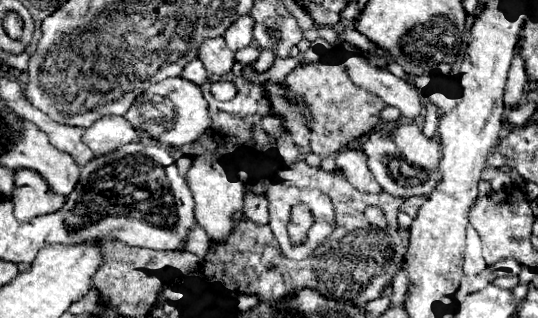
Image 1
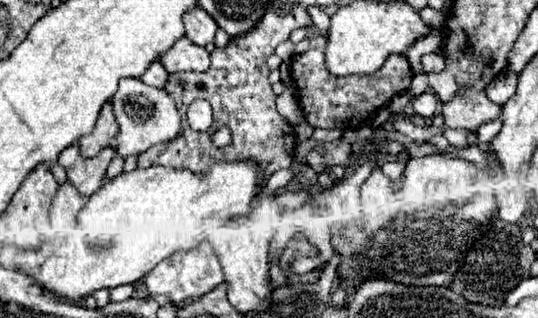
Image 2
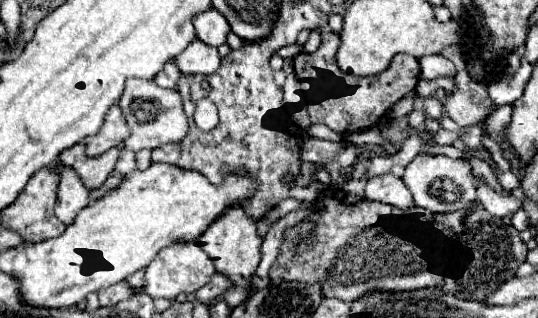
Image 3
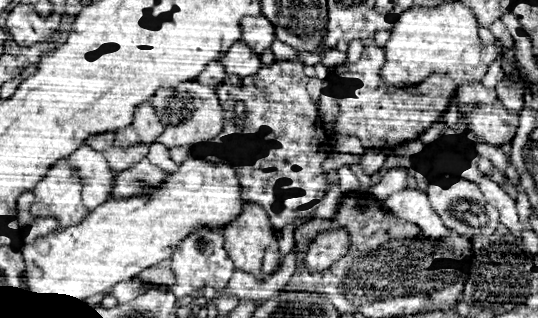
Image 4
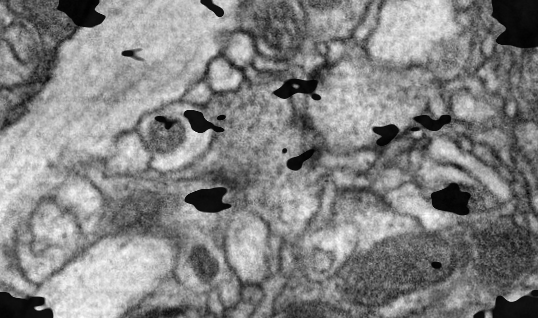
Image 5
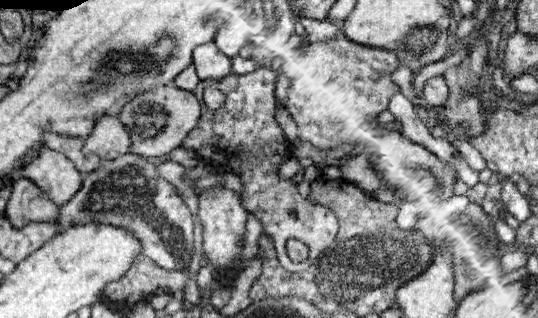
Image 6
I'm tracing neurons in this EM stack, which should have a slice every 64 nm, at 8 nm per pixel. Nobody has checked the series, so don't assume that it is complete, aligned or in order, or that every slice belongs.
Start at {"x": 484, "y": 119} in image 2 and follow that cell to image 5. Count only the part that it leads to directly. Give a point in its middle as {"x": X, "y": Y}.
{"x": 473, "y": 110}

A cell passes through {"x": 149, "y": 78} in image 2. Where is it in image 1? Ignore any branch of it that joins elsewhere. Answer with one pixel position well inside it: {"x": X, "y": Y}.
{"x": 195, "y": 72}

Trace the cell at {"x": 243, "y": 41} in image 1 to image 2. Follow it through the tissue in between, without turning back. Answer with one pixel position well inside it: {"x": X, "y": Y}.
{"x": 200, "y": 27}

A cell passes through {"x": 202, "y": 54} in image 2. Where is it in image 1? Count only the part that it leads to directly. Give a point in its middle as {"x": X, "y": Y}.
{"x": 218, "y": 59}

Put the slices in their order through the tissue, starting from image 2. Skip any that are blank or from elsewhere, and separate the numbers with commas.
2, 3, 4, 5, 6, 1

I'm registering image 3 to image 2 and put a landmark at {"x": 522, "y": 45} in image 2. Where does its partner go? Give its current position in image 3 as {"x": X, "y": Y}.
{"x": 529, "y": 45}

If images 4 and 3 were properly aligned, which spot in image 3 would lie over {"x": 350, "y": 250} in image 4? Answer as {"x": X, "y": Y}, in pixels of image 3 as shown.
{"x": 327, "y": 237}

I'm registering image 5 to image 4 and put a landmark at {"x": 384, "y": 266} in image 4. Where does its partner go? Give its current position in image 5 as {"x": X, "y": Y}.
{"x": 389, "y": 263}

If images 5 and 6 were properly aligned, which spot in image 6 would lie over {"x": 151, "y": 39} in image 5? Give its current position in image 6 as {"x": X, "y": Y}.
{"x": 137, "y": 23}

